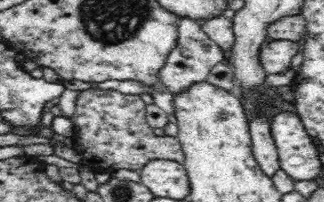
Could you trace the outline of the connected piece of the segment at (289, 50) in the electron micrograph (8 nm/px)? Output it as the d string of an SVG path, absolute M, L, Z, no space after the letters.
M269 40L261 46L260 62L267 74L281 74L290 67L291 58L300 50L301 42Z

